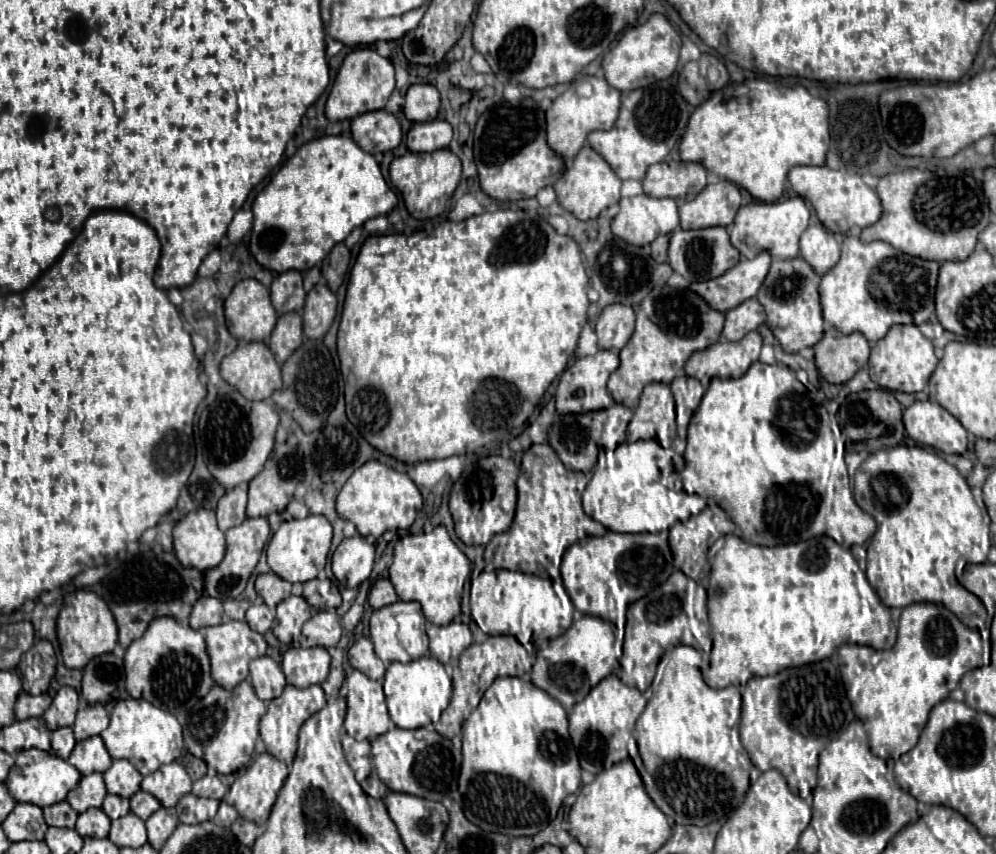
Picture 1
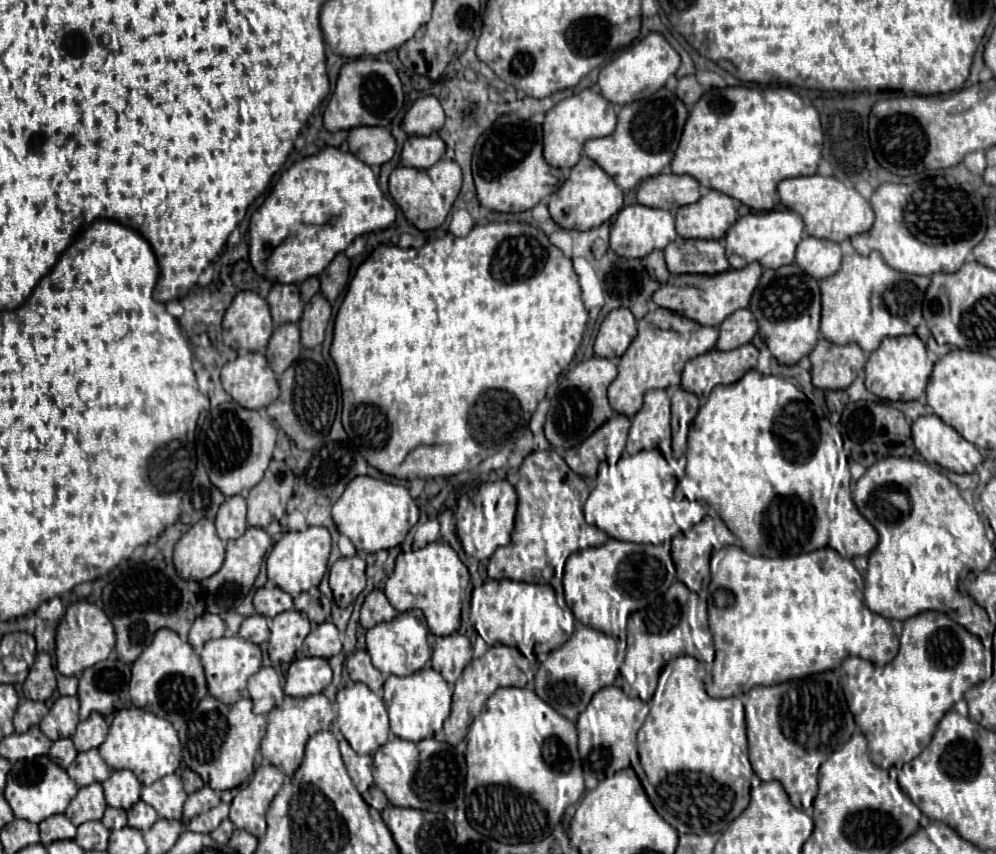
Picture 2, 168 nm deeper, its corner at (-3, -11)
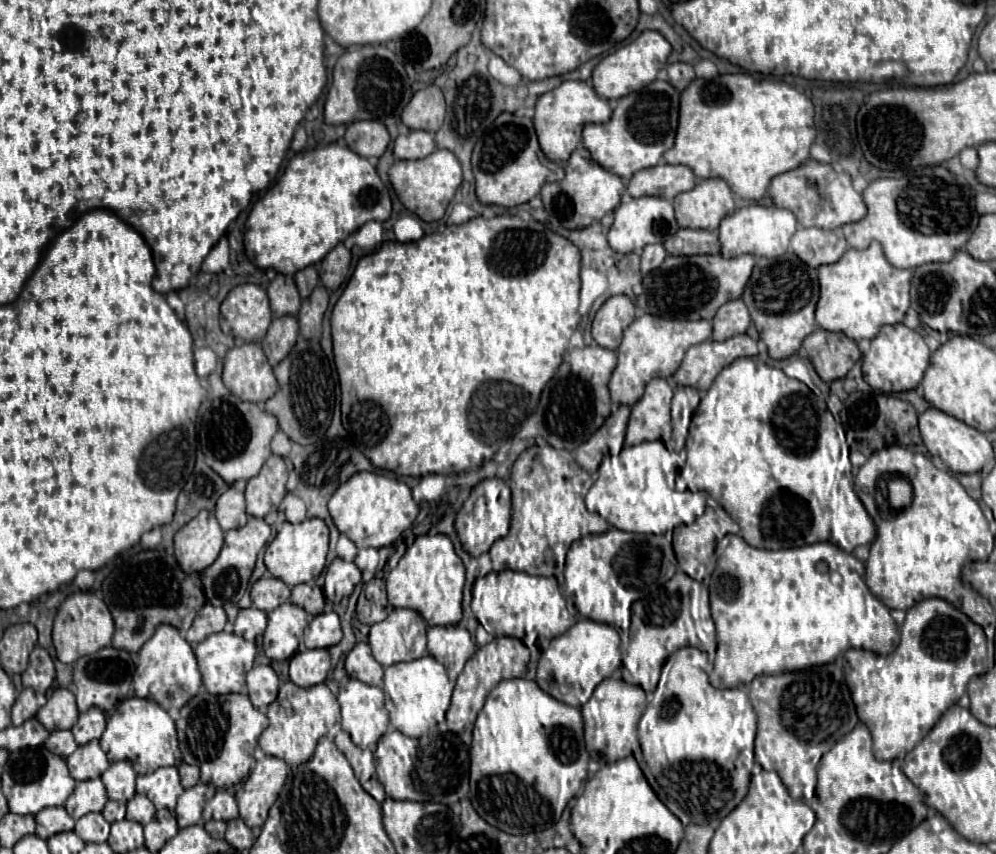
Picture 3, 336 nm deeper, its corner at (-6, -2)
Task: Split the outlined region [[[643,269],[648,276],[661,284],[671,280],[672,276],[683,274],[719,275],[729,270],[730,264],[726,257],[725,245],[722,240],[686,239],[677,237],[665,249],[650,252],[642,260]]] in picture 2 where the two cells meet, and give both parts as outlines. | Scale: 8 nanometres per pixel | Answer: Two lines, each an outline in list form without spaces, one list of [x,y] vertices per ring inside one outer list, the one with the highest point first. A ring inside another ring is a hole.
[[[677,237],[663,249],[668,272],[675,275],[719,275],[729,270],[722,240]]]
[[[663,250],[650,252],[642,260],[643,269],[648,272],[648,276],[661,284],[671,280],[672,274],[668,272]]]

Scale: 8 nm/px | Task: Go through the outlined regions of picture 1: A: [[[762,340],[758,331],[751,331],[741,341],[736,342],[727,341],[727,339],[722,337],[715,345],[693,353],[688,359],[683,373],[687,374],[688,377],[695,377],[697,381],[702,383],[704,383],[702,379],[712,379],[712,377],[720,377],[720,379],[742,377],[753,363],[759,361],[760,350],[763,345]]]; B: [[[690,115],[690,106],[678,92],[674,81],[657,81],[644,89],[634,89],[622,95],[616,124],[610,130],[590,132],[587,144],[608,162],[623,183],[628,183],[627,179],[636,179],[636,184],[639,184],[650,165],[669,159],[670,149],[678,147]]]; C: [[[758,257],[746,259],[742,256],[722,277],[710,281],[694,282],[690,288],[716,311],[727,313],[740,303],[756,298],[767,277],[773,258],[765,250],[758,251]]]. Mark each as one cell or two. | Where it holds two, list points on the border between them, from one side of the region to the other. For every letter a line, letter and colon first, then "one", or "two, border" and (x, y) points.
A: one
B: one
C: one

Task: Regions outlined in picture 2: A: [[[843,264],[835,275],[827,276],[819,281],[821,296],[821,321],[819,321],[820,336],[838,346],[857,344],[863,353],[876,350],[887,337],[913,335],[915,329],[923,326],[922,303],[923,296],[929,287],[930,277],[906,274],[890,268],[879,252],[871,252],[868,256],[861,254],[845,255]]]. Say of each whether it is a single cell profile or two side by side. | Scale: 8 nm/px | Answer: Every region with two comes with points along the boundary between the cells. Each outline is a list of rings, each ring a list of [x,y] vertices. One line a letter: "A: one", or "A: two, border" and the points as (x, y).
A: one

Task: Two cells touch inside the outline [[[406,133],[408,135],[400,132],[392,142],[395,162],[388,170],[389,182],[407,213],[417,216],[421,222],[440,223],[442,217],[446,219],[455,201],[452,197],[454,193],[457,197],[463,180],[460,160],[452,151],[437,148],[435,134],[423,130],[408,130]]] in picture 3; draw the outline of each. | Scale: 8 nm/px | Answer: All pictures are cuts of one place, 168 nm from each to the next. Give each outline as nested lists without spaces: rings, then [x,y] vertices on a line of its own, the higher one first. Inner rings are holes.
[[[408,130],[408,135],[403,132],[392,142],[395,160],[424,159],[437,150],[435,134],[423,130]]]
[[[440,148],[424,159],[395,160],[387,175],[406,212],[417,216],[421,222],[428,223],[440,223],[442,217],[446,219],[450,206],[455,201],[452,197],[454,193],[457,197],[463,180],[463,170],[458,157],[452,151]]]

